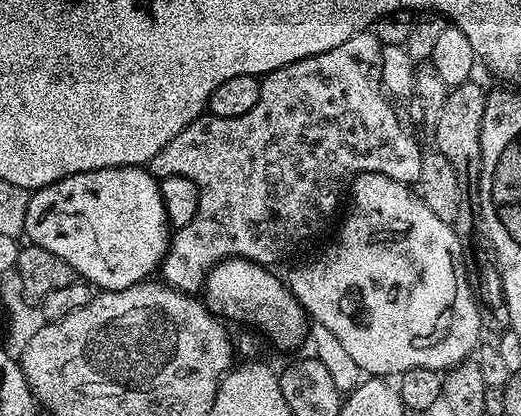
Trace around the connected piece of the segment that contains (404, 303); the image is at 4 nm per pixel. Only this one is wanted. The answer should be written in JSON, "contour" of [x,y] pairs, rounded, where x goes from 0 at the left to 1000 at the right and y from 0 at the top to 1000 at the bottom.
{"contour":[[[685,418],[672,438],[672,476],[676,466],[676,498],[668,505],[668,517],[660,524],[660,536],[653,543],[653,555],[645,563],[645,582],[637,582],[608,620],[599,620],[593,630],[583,630],[578,639],[562,644],[549,659],[549,685],[560,700],[560,709],[576,724],[576,736],[591,752],[593,767],[607,774],[622,793],[631,793],[645,810],[649,829],[660,839],[660,851],[706,904],[766,904],[787,885],[825,885],[858,894],[883,870],[896,870],[912,853],[923,829],[921,793],[925,776],[921,769],[921,743],[906,709],[906,695],[898,680],[898,649],[891,642],[891,608],[887,587],[875,565],[875,546],[856,529],[841,529],[833,510],[806,474],[804,464],[789,445],[756,433],[749,423],[731,418]]]}

